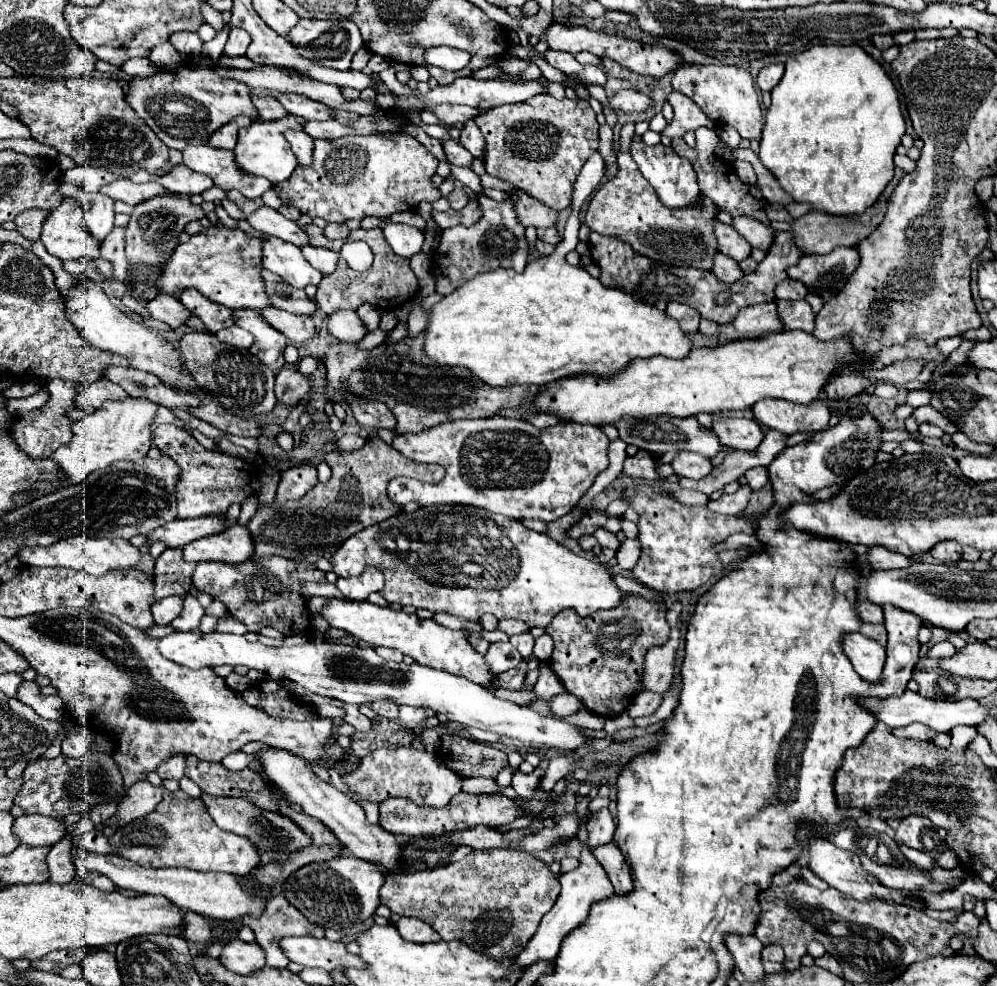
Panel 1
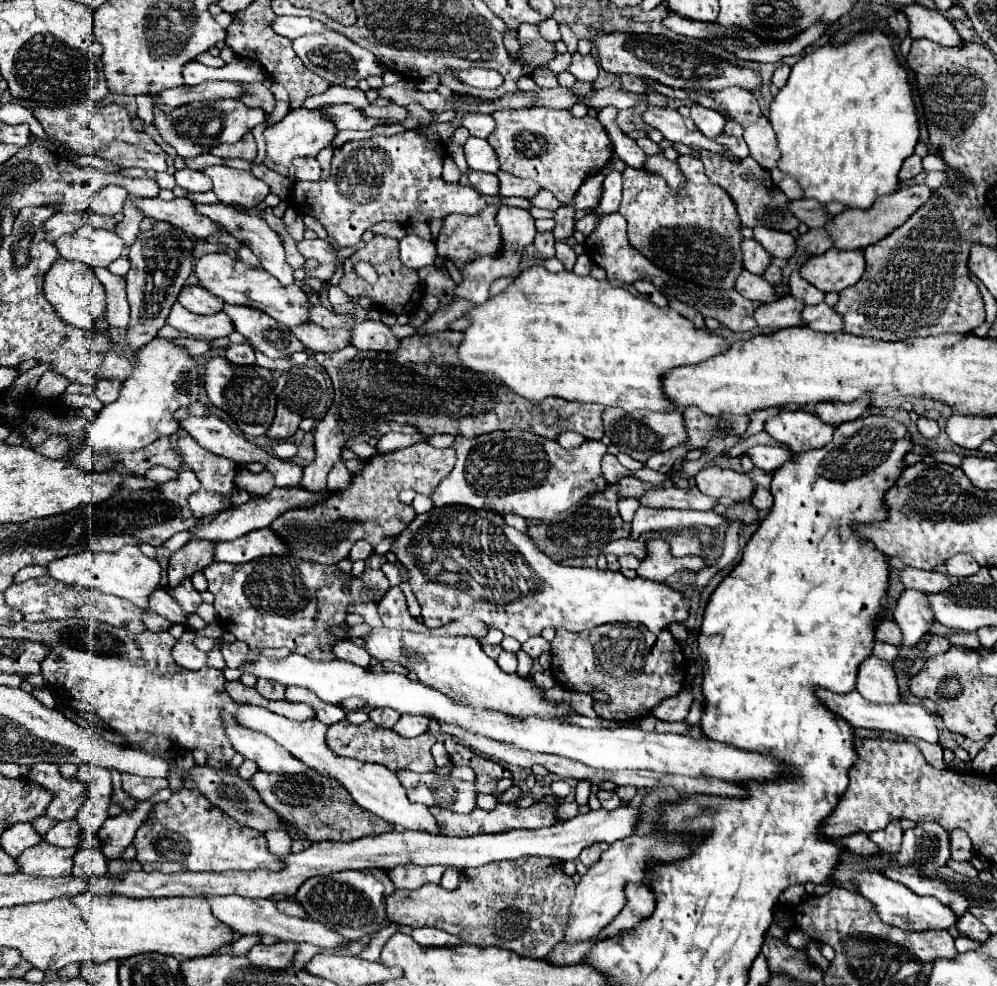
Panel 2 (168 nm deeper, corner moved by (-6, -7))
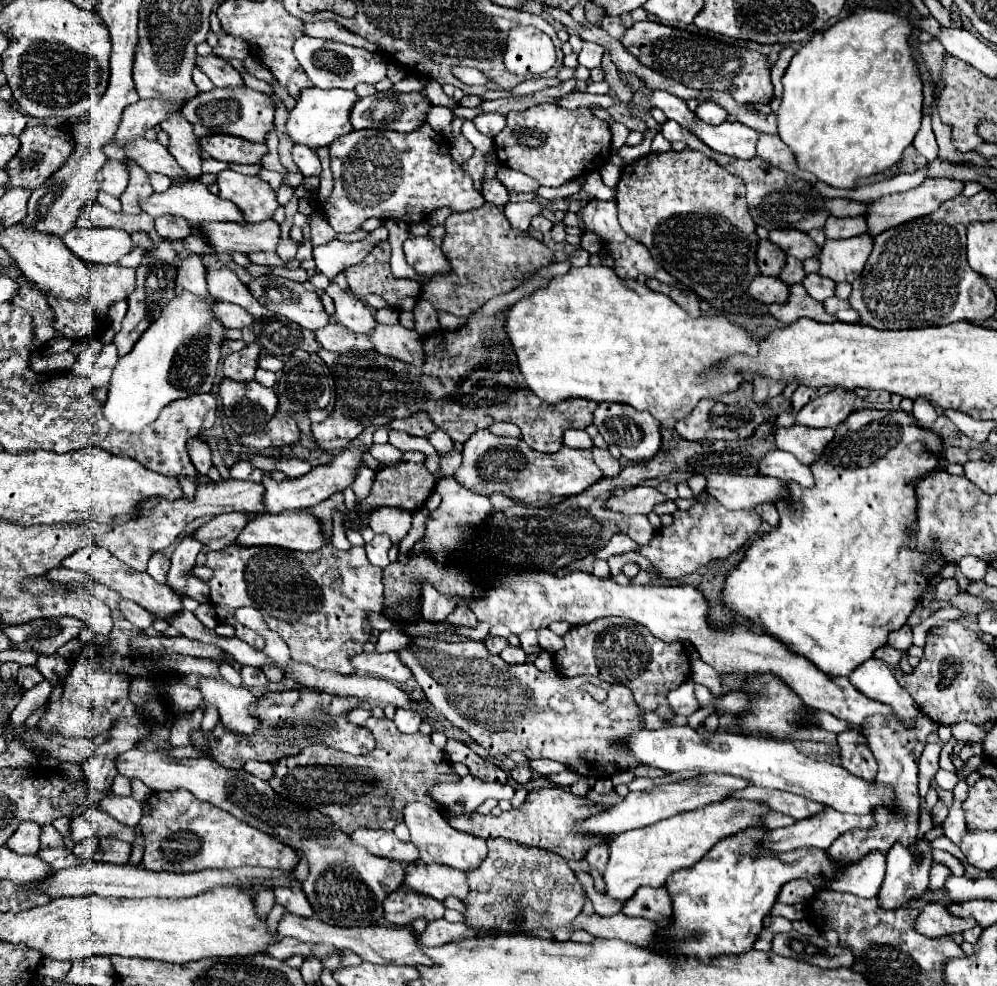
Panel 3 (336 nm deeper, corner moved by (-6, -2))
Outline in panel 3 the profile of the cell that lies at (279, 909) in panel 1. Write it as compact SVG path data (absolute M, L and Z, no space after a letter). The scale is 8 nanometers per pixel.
M299 886L293 888L275 888L275 904L281 904L285 910L289 910L291 914L309 918L313 916L313 908L309 906L303 890Z

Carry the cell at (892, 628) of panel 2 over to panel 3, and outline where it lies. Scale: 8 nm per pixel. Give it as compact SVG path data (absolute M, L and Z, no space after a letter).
M901 626L899 630L893 630L891 634L889 634L889 646L893 646L893 648L897 648L897 650L909 650L909 646L911 646L911 626Z

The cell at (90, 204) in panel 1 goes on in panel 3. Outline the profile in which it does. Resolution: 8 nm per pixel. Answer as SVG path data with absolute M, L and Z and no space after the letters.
M109 160L97 174L99 190L103 190L115 198L119 198L125 192L127 180L129 180L127 164L119 162L119 160Z

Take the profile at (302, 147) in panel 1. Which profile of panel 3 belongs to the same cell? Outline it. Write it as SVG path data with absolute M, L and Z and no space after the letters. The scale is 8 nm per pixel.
M293 146L293 162L297 164L297 168L303 176L321 174L321 162L319 162L317 154L305 146Z

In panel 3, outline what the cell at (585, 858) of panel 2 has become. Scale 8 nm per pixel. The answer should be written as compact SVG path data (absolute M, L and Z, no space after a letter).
M605 842L591 846L591 848L587 850L587 856L585 856L585 860L589 862L589 866L593 866L593 868L599 870L599 872L605 868L607 858L609 858L609 852L607 852L607 844L605 844Z

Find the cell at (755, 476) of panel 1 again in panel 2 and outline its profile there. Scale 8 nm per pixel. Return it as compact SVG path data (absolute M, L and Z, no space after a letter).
M757 487L755 495L751 497L751 505L755 509L759 509L759 511L771 511L771 507L773 507L773 495L767 489Z

